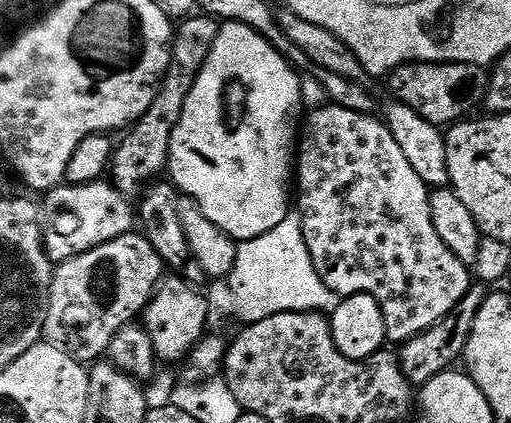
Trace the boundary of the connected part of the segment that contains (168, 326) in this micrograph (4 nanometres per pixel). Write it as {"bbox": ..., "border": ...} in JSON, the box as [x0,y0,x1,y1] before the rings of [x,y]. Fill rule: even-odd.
{"bbox":[140,275,210,362],"border":[[[170,275],[163,280],[160,288],[146,304],[140,323],[148,331],[148,339],[152,339],[154,356],[159,362],[185,362],[199,341],[207,336],[206,324],[210,321],[210,305],[202,291],[183,277]]]}

